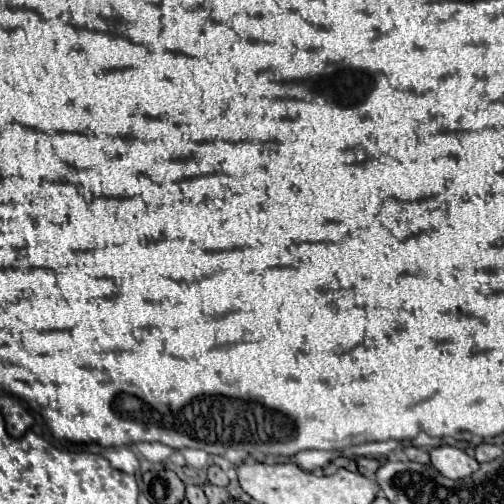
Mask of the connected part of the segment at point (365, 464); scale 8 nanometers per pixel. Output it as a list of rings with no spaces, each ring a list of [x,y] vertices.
[[[358,458],[356,464],[358,464],[358,472],[360,472],[362,476],[368,476],[368,478],[372,478],[372,476],[376,474],[378,466],[380,466],[378,460],[372,460],[372,458]]]

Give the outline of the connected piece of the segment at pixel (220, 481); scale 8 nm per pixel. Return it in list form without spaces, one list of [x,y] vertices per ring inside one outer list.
[[[210,466],[208,482],[216,484],[216,486],[226,486],[228,484],[228,476],[226,476],[226,472],[220,466]]]

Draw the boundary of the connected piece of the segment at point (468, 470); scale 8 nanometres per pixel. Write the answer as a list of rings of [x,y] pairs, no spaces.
[[[454,446],[434,448],[434,450],[430,452],[430,460],[432,460],[432,466],[434,466],[442,476],[452,478],[452,480],[466,478],[466,476],[470,476],[472,472],[478,470],[476,458],[468,456],[466,452],[454,448]]]

